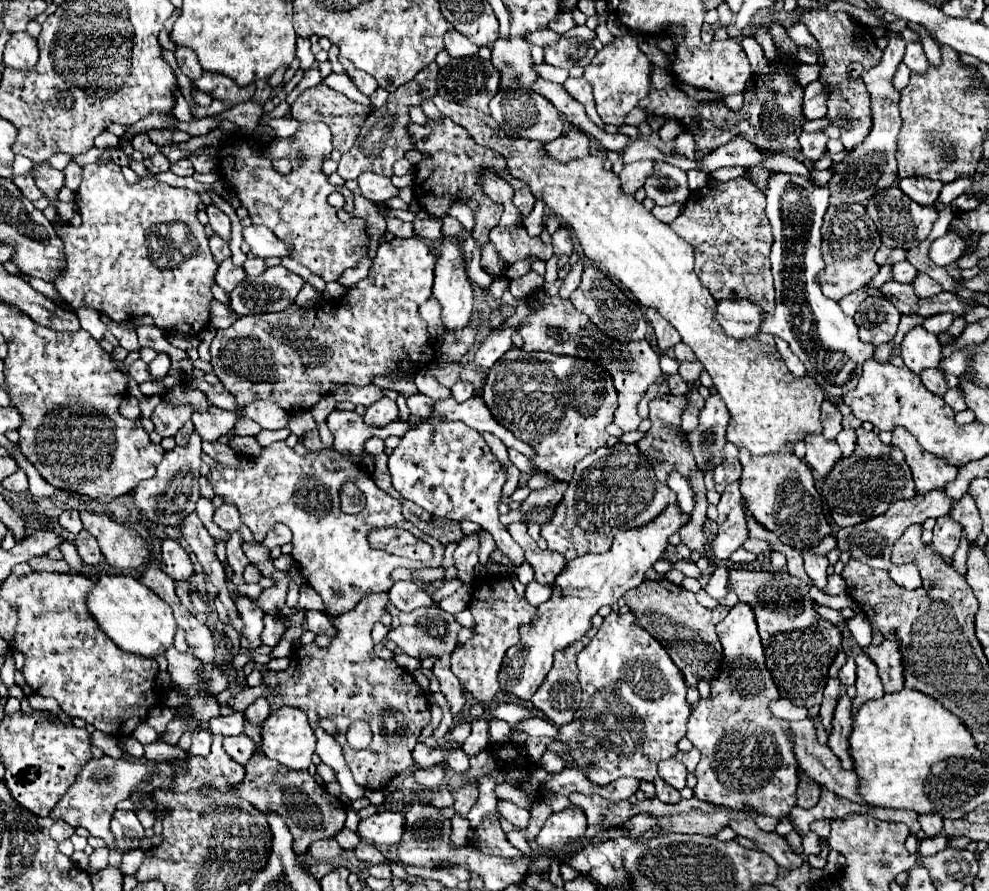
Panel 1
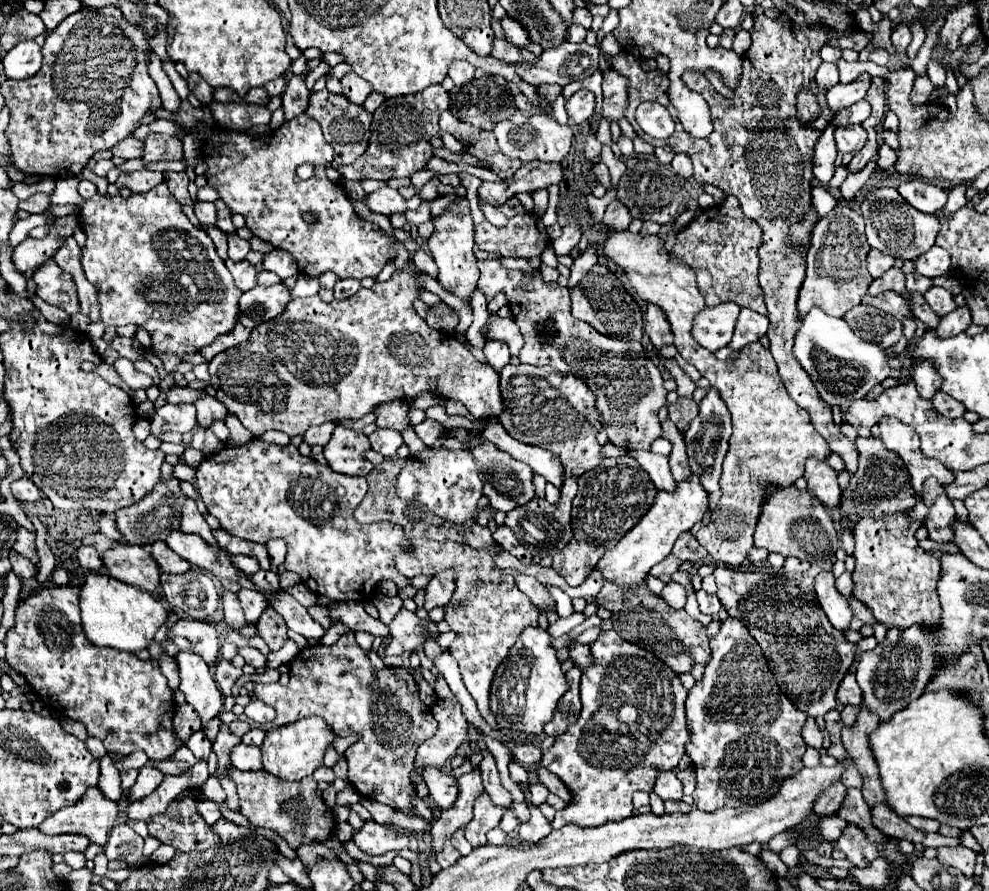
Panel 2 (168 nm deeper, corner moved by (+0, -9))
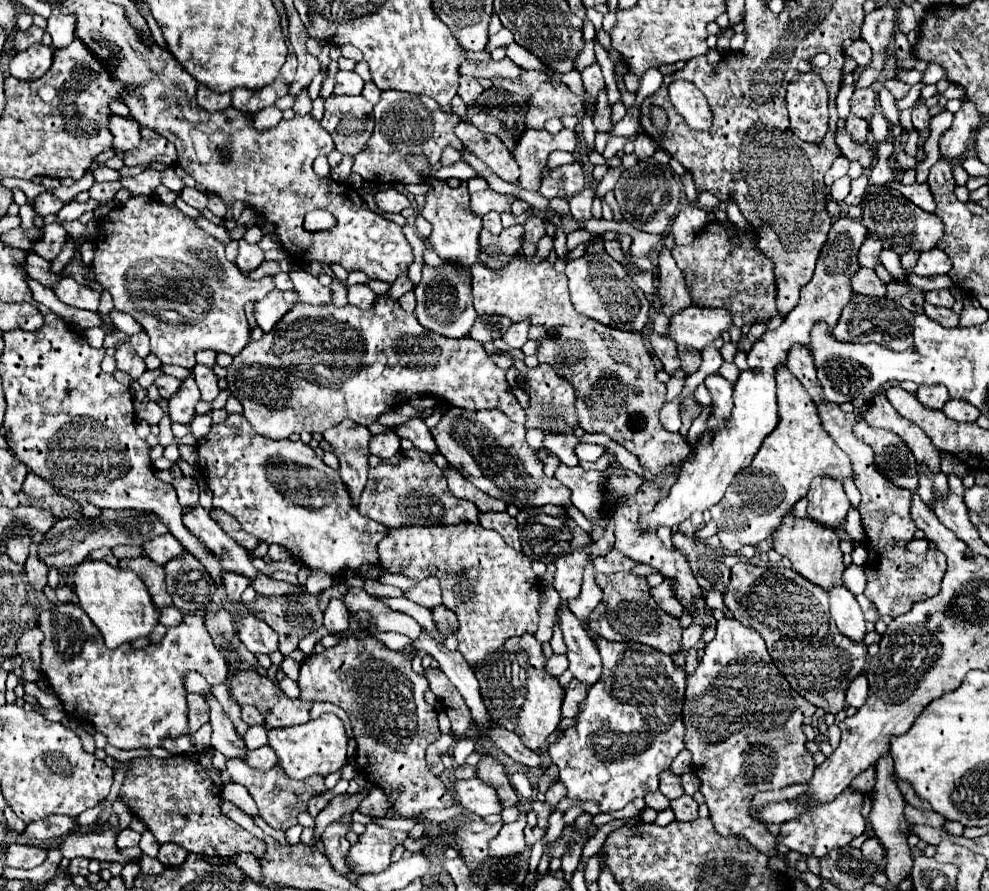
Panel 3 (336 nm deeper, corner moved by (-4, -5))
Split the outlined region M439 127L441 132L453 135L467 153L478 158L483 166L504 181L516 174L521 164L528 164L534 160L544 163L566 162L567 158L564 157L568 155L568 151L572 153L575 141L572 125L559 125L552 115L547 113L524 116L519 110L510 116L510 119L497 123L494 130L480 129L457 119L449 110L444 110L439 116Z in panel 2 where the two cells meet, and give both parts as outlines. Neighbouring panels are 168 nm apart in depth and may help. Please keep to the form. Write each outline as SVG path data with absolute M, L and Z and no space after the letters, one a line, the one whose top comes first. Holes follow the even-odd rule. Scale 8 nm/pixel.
M444 110L439 116L439 127L441 132L451 134L464 147L470 155L478 158L492 173L500 179L508 181L511 175L520 169L521 162L503 155L497 148L497 140L493 130L483 130L457 119L452 112Z
M517 110L510 119L502 120L494 127L493 133L497 140L497 148L511 159L518 159L521 164L528 164L538 160L544 163L566 162L568 151L572 153L574 147L574 127L572 125L559 125L558 122L547 113L524 116Z

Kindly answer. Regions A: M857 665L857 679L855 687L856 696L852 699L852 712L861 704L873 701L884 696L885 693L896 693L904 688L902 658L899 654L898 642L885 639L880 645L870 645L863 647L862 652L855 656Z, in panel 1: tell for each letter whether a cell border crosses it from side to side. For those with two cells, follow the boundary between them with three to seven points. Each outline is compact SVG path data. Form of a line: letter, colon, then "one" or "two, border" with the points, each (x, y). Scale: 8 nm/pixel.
A: two, border (862, 652), (874, 663), (885, 692)

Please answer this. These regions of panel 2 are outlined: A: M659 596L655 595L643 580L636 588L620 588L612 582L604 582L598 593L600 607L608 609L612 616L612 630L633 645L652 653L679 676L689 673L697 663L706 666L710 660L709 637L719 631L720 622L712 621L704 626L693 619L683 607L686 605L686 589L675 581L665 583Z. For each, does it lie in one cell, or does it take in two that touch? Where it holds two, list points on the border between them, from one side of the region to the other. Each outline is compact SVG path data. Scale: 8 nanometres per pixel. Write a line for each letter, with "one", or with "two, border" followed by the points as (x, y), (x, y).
A: two, border (658, 596), (670, 606), (682, 608)

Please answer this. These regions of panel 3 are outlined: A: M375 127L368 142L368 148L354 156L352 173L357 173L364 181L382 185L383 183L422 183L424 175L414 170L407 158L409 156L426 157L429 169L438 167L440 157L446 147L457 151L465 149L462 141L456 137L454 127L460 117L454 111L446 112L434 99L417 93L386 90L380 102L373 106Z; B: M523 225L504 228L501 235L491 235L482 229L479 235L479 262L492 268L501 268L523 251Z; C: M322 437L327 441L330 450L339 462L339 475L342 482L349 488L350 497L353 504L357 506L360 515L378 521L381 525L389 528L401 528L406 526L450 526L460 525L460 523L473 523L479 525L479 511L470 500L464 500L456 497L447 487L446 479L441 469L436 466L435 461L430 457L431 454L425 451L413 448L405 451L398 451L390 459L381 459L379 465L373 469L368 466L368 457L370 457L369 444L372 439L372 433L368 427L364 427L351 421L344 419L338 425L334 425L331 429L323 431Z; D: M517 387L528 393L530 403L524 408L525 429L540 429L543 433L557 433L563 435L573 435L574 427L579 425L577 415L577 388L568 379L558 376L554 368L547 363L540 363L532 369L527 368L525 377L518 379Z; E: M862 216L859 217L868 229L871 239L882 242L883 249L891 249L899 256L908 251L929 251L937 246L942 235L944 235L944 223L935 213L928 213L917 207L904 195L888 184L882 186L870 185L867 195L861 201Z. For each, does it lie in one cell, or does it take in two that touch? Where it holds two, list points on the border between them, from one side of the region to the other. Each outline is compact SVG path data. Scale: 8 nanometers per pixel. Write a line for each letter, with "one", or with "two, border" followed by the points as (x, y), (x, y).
A: one
B: one
C: two, border (371, 468), (368, 471), (367, 479), (360, 493), (357, 505)
D: one
E: one

